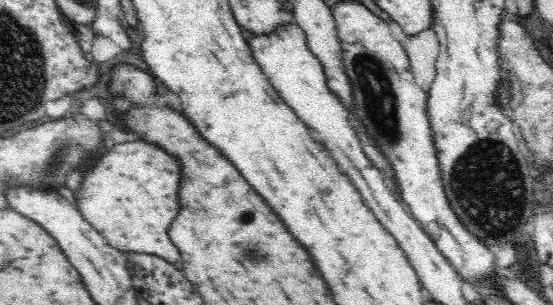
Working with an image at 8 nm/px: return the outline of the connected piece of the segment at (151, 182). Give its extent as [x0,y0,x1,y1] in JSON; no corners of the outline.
[74,141,181,264]

